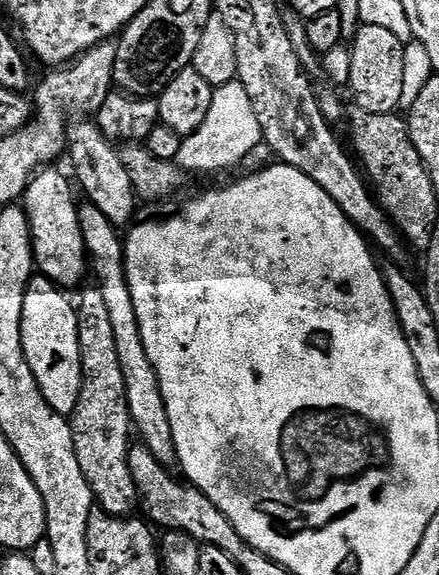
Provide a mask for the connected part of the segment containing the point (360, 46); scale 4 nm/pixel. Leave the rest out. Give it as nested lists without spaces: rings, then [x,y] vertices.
[[[363,25],[350,44],[353,69],[349,69],[349,90],[355,94],[354,106],[365,113],[398,112],[404,80],[404,40],[393,37],[381,25]]]

